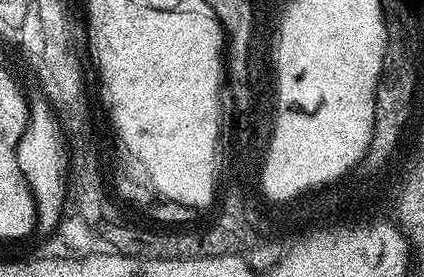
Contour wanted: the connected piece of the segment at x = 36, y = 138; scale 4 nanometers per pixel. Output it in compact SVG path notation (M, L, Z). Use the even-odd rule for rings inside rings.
M36 94L34 98L31 97L28 106L28 124L16 147L16 157L22 174L28 177L28 185L36 203L35 231L41 232L41 237L44 238L52 235L55 227L59 224L65 202L70 156L66 154L62 136L64 137L63 127L48 100L40 94ZM32 172L37 172L40 176L34 176Z

